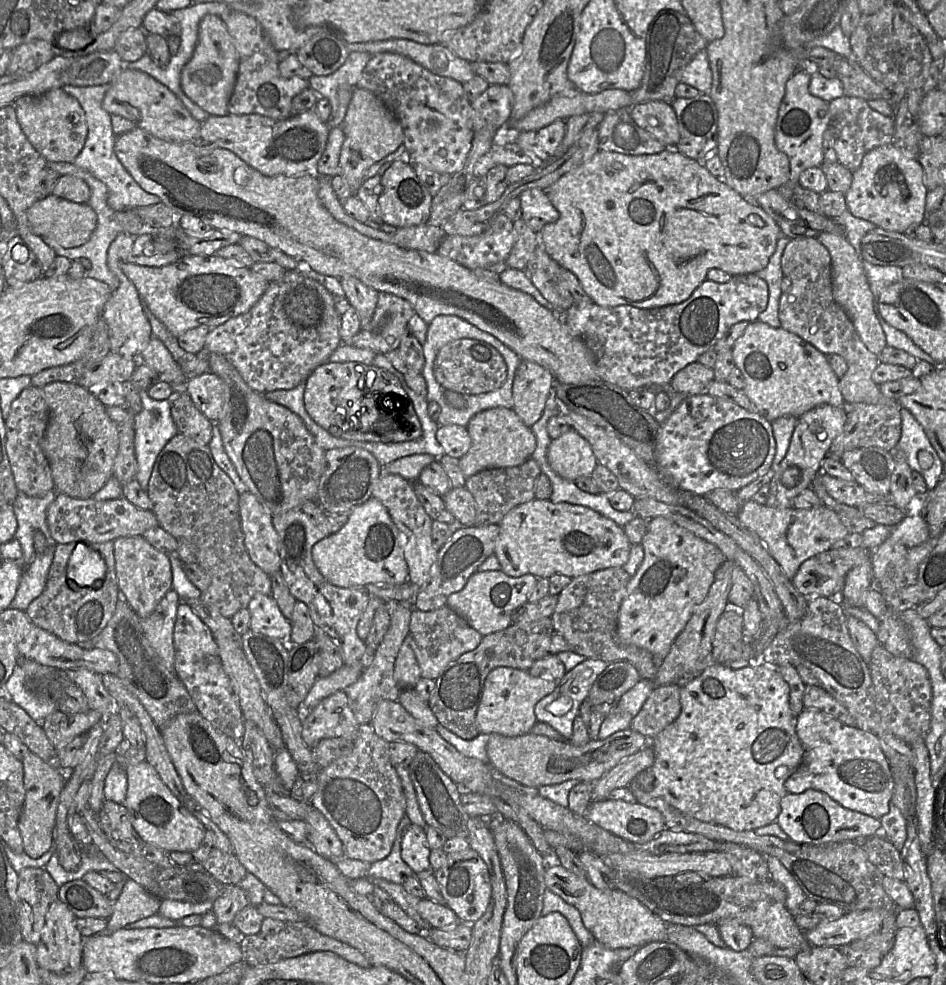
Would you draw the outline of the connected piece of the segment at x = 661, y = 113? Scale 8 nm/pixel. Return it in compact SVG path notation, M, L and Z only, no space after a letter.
M663 101L637 103L629 114L635 123L666 148L675 148L680 139L677 117L671 104Z

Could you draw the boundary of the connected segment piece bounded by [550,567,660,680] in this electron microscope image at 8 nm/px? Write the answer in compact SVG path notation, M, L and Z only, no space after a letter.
M612 567L575 578L557 595L558 600L551 620L554 632L560 634L570 650L585 658L613 662L626 660L638 670L643 679L654 678L660 657L632 645L625 645L617 638L617 619L626 587L631 576L622 567Z

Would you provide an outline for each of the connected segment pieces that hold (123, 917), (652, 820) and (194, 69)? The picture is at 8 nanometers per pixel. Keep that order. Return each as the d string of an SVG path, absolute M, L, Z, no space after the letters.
M128 878L120 896L113 902L113 912L108 919L107 928L100 934L110 935L131 923L157 914L160 902L159 898Z
M612 798L592 802L585 816L618 837L641 844L649 842L667 827L658 810Z
M214 14L205 15L199 24L198 42L193 55L182 70L181 86L183 91L209 114L227 115L238 70L239 54L224 21Z

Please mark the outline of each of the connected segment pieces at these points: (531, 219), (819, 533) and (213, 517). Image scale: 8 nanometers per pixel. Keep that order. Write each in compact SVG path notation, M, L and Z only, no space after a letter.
M540 188L524 190L519 195L522 219L535 233L559 218L559 212L553 206L546 191Z
M751 499L742 503L737 518L757 534L790 581L804 561L831 549L836 541L849 534L837 514L825 505L812 509L780 509L758 504Z
M178 432L158 454L147 493L159 526L191 546L197 563L210 576L208 589L201 591L201 600L209 609L231 619L240 609L248 608L255 594L271 595L270 576L250 559L245 547L240 494L216 464L208 445Z

